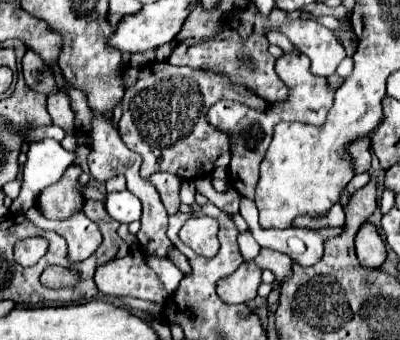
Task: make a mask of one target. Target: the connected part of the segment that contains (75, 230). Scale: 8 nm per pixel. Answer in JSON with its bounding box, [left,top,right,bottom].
[25,204,101,260]

